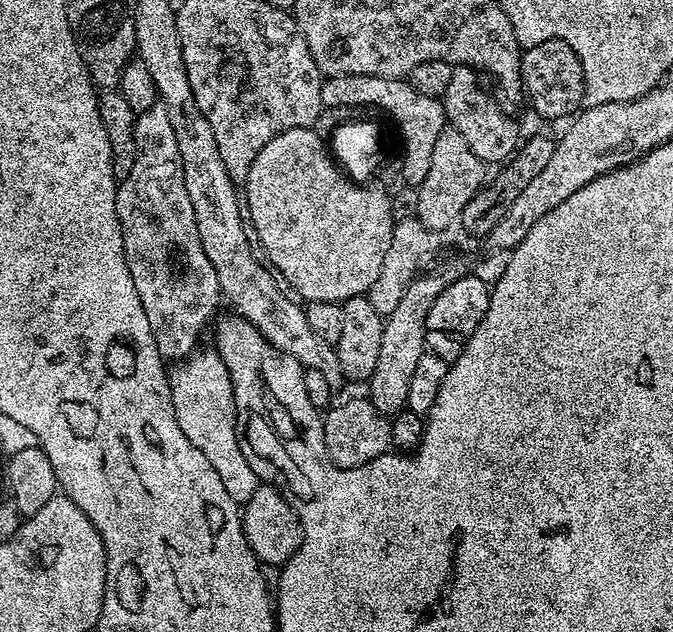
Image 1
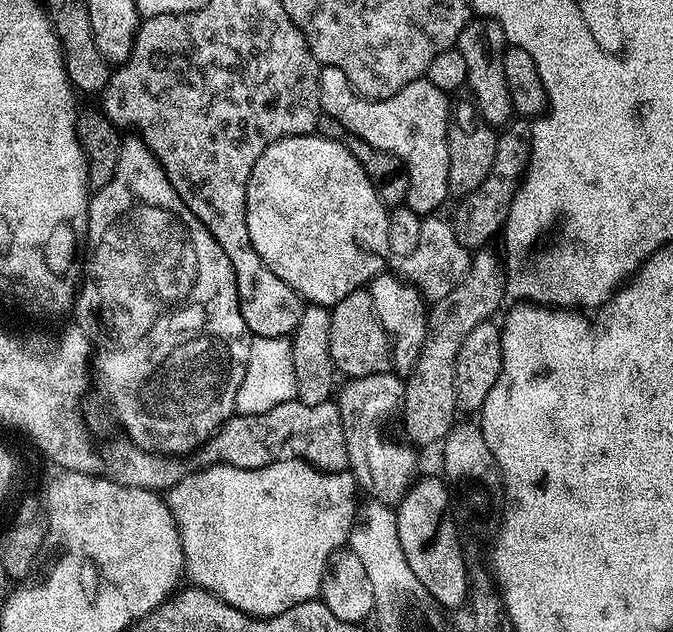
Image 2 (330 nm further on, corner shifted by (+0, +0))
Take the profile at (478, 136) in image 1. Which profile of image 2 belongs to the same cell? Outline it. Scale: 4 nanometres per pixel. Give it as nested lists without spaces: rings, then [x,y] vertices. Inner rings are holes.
[[[473,18],[462,30],[456,39],[455,48],[462,54],[466,61],[466,88],[476,109],[482,114],[487,124],[504,126],[513,119],[512,103],[510,102],[510,86],[506,86],[506,69],[502,67],[502,58],[506,41],[504,31],[497,20],[491,18]]]

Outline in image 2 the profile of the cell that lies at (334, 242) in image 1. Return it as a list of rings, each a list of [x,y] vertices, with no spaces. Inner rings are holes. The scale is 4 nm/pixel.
[[[319,134],[311,136],[283,136],[282,139],[274,141],[261,154],[258,162],[254,162],[254,170],[248,179],[248,189],[246,190],[246,230],[250,230],[250,242],[254,246],[254,250],[258,250],[262,262],[266,262],[266,266],[270,266],[270,270],[274,270],[274,274],[278,274],[278,278],[282,278],[282,282],[286,282],[292,287],[299,294],[301,301],[308,304],[331,306],[342,302],[342,298],[346,298],[346,294],[365,287],[372,279],[385,271],[384,263],[390,260],[388,239],[386,238],[388,214],[389,209],[380,200],[377,185],[364,173],[362,166],[354,158],[354,154],[350,154],[350,150],[346,150],[346,146],[342,146],[333,140],[327,140]]]

